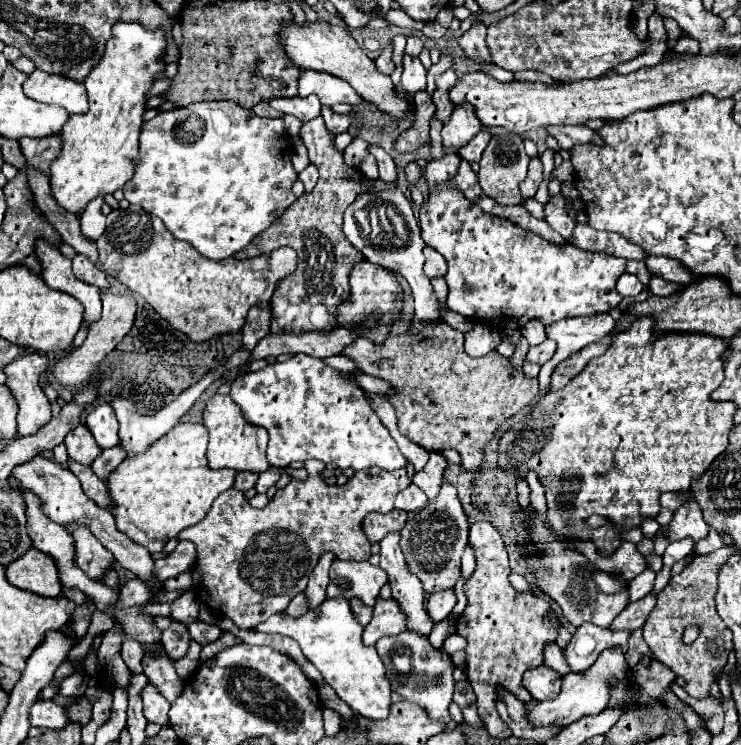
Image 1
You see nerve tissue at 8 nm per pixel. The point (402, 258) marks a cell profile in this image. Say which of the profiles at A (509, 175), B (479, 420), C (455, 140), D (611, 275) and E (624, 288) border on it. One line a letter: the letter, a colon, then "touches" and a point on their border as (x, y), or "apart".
A: apart
B: touches (431, 323)
C: apart
D: touches (420, 231)
E: apart

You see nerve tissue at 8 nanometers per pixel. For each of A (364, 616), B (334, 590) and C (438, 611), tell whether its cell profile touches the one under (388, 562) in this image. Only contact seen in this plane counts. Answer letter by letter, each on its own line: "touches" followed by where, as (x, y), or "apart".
A: apart
B: touches (385, 572)
C: touches (428, 614)

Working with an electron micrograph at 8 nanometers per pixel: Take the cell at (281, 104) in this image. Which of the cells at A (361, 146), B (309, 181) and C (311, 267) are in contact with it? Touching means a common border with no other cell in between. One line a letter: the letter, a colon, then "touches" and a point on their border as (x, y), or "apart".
A: apart
B: apart
C: touches (312, 118)

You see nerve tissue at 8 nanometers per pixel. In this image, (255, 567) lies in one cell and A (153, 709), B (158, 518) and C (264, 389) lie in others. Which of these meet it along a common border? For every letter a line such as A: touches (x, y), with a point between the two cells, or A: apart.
A: apart
B: touches (207, 511)
C: touches (380, 468)

